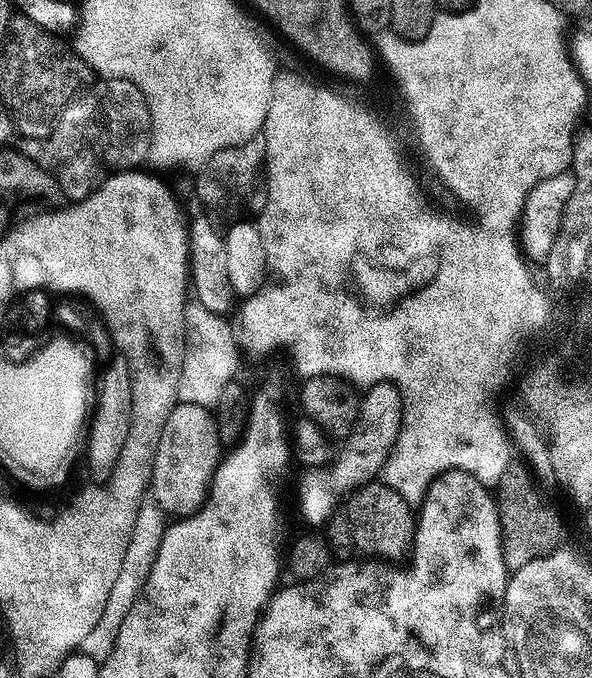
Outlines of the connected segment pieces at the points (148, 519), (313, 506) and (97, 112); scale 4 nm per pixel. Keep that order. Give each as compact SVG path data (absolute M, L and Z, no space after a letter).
M151 494L144 497L138 510L138 518L134 518L134 530L130 534L130 542L126 546L126 558L122 558L122 570L118 570L118 578L110 589L110 598L106 598L106 607L102 610L102 618L98 618L98 626L86 634L81 642L79 651L85 652L97 662L104 660L110 650L114 650L114 642L118 638L118 630L126 614L130 614L130 606L138 598L142 586L146 586L146 578L150 578L150 570L154 566L154 558L158 554L158 546L164 537L166 513L160 509L156 499Z
M378 382L360 396L360 413L356 419L356 425L351 436L347 437L345 444L348 445L341 452L339 449L335 453L334 459L327 466L305 471L307 473L300 480L300 512L304 515L306 523L323 525L328 517L337 511L339 504L336 503L339 502L340 496L342 500L353 489L361 488L363 484L375 481L383 473L386 458L390 454L390 450L400 433L403 411L402 394L390 382Z
M107 78L96 83L100 84L94 85L93 88L85 87L73 103L64 107L55 128L48 135L45 137L29 137L23 141L24 145L22 145L28 157L55 178L56 183L60 186L61 193L65 197L68 195L67 199L72 202L89 196L92 191L99 188L103 180L107 180L115 172L139 169L148 159L148 151L152 141L150 110L146 106L138 86L134 86L125 80L110 80Z

